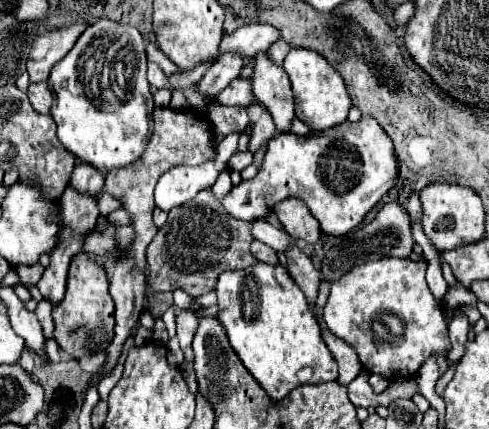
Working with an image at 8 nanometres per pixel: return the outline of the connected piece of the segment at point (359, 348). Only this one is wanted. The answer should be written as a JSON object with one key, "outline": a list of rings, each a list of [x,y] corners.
{"outline":[[[382,258],[356,266],[344,278],[332,284],[330,298],[324,308],[324,320],[332,334],[354,346],[366,372],[380,374],[388,380],[402,380],[414,376],[430,356],[448,358],[452,346],[448,338],[444,306],[442,300],[434,298],[426,282],[426,268],[426,262],[414,262],[408,258]]]}

